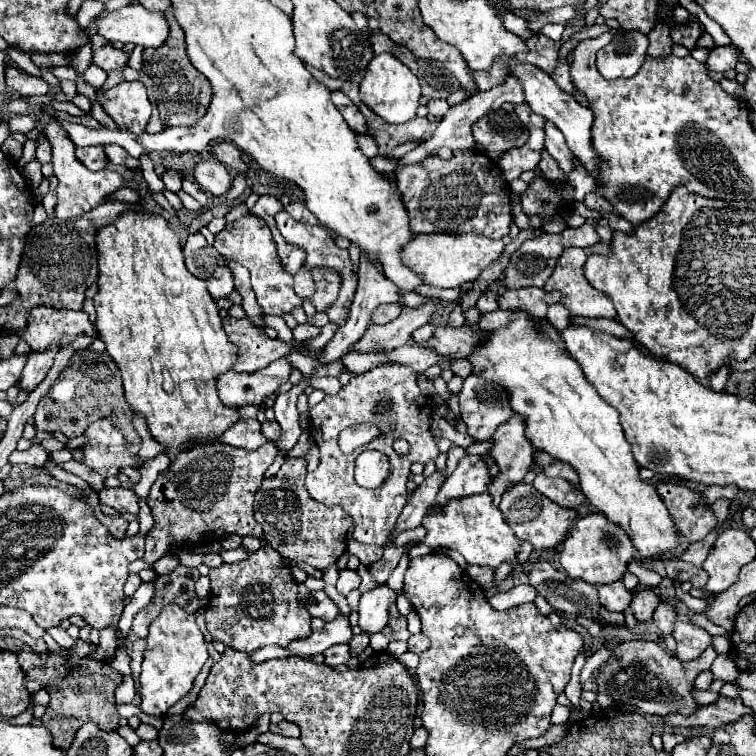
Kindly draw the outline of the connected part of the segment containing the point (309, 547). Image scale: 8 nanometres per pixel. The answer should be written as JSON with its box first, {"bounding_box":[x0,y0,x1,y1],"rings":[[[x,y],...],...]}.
{"bounding_box":[253,458,351,568],"rings":[[[287,458],[273,478],[263,480],[263,486],[255,498],[253,514],[263,528],[263,540],[269,542],[277,552],[313,568],[327,568],[345,552],[351,518],[339,506],[325,506],[313,500],[305,490],[305,474],[305,458]]]}

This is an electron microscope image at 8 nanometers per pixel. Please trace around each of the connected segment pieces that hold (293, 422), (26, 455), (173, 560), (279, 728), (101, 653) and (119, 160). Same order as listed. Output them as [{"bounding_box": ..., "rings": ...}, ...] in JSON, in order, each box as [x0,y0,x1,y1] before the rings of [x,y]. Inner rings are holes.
[{"bounding_box":[273,376,309,458],"rings":[[[303,376],[303,382],[299,386],[293,386],[287,394],[279,394],[277,400],[275,400],[275,406],[273,406],[275,420],[283,428],[283,434],[279,436],[279,440],[275,444],[283,452],[285,458],[287,458],[287,454],[291,452],[291,448],[297,444],[297,440],[301,436],[299,412],[297,412],[295,404],[297,404],[297,396],[303,392],[305,386],[309,386],[309,376]]]},{"bounding_box":[9,444,47,466],"rings":[[[35,444],[31,446],[29,450],[15,450],[11,456],[9,456],[9,464],[27,464],[27,466],[45,466],[47,464],[47,452]]]},{"bounding_box":[153,556,181,576],"rings":[[[163,556],[161,560],[157,560],[157,562],[153,564],[153,570],[155,570],[159,576],[163,576],[163,574],[171,574],[177,566],[181,566],[181,562],[179,562],[177,556]]]},{"bounding_box":[269,720,299,738],"rings":[[[281,720],[279,724],[271,724],[269,730],[275,732],[275,734],[281,734],[281,736],[295,736],[295,738],[299,738],[299,728],[295,724],[287,722],[287,720]]]},{"bounding_box":[90,630,117,661],"rings":[[[101,630],[99,645],[90,657],[100,661],[110,660],[115,654],[115,648],[117,648],[117,638],[113,630]]]},{"bounding_box":[105,144,139,168],"rings":[[[109,144],[105,146],[105,154],[109,158],[111,164],[121,164],[121,166],[127,166],[127,168],[137,168],[139,166],[139,160],[137,158],[131,158],[121,146],[117,144]]]}]

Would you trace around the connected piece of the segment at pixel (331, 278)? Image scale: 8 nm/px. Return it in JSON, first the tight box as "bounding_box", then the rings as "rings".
{"bounding_box":[311,268,341,312],"rings":[[[315,268],[311,270],[315,282],[315,296],[311,298],[313,306],[319,312],[325,312],[329,306],[335,304],[341,288],[341,274],[331,268]]]}

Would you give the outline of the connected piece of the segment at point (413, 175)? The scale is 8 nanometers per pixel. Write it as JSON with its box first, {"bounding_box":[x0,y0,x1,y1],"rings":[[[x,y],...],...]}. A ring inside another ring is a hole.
{"bounding_box":[395,150,513,240],"rings":[[[457,150],[449,160],[429,156],[419,164],[401,166],[395,172],[395,182],[403,194],[415,234],[477,232],[493,240],[509,234],[513,220],[511,188],[501,178],[499,166],[479,150]]]}

